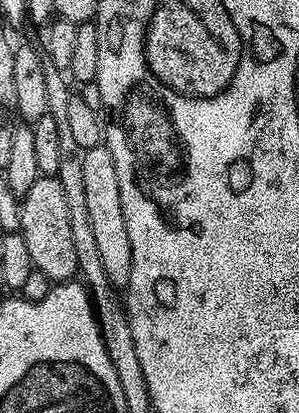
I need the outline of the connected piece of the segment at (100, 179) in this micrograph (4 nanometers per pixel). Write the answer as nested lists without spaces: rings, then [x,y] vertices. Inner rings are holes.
[[[105,144],[85,150],[82,157],[84,159],[85,206],[88,207],[89,222],[92,223],[93,238],[96,239],[105,274],[108,275],[108,279],[115,288],[122,291],[132,279],[132,239],[128,239],[128,223],[124,219],[124,207],[120,203],[120,183],[116,179],[116,163],[112,163],[112,155],[106,150]]]

